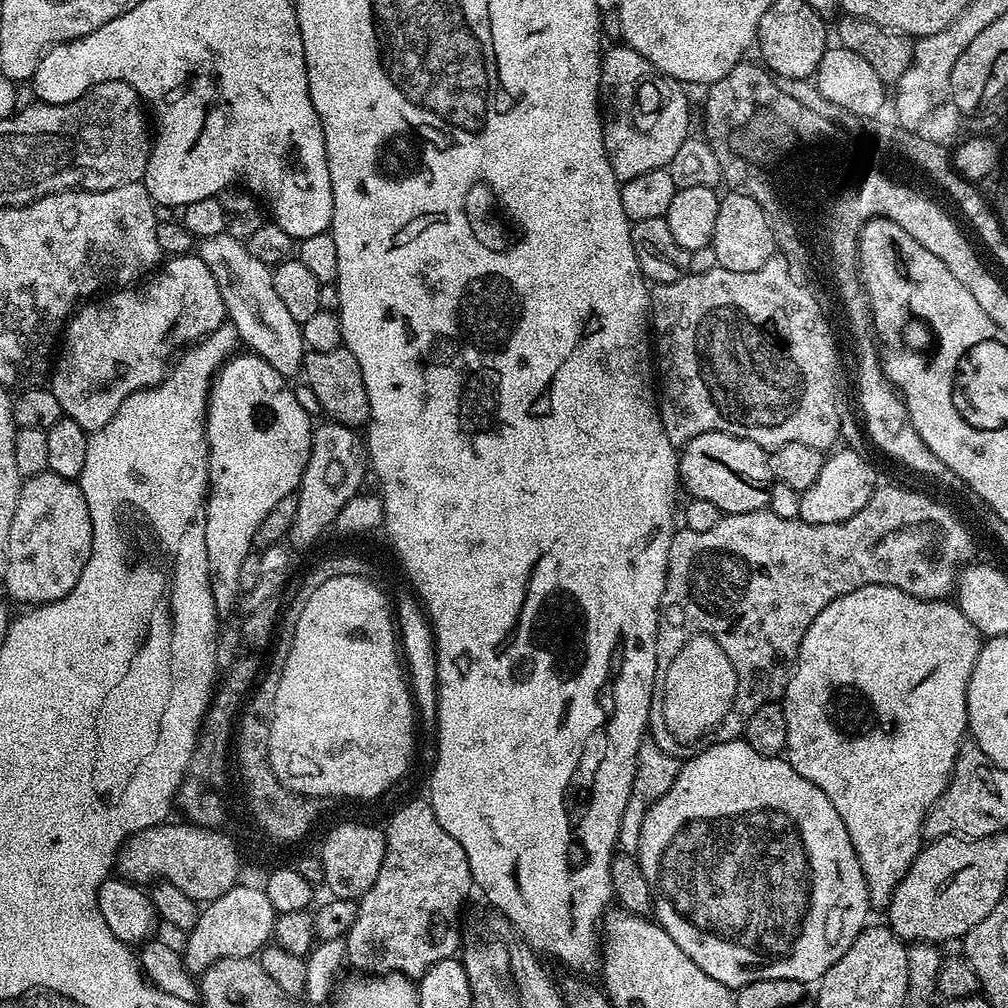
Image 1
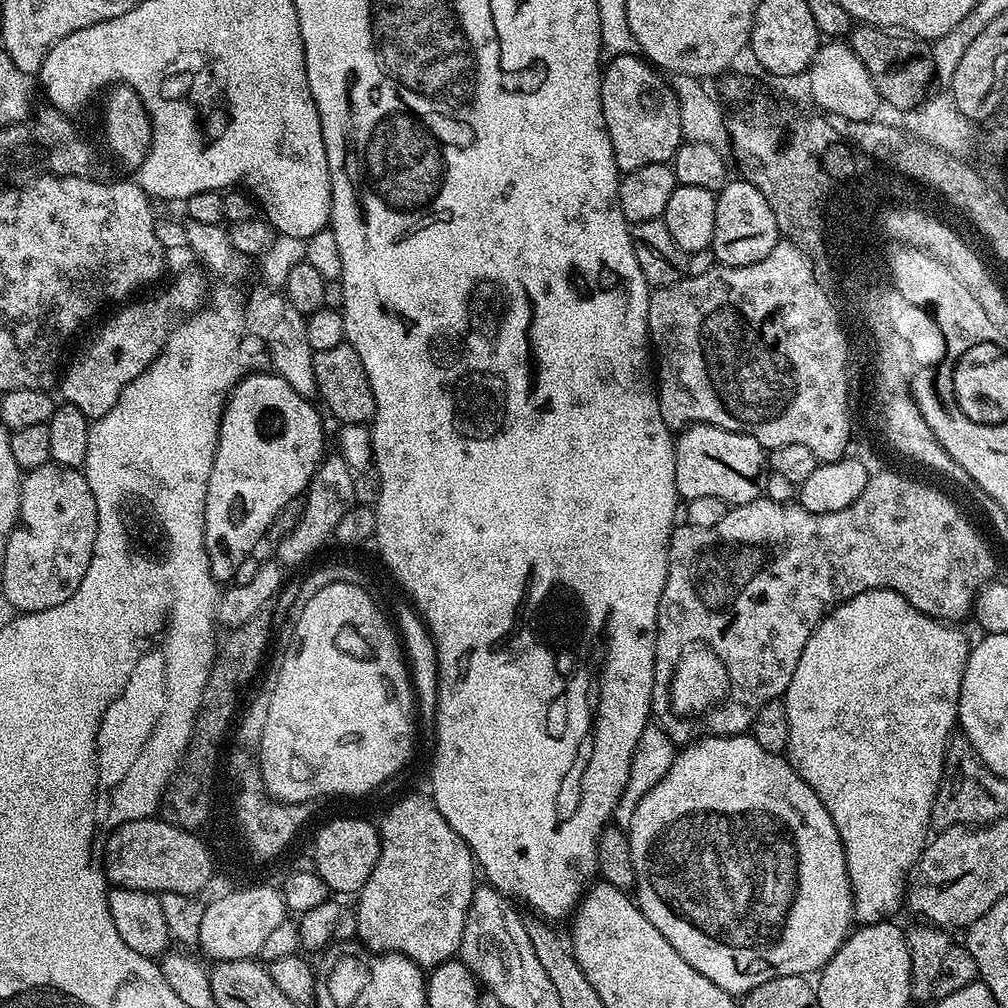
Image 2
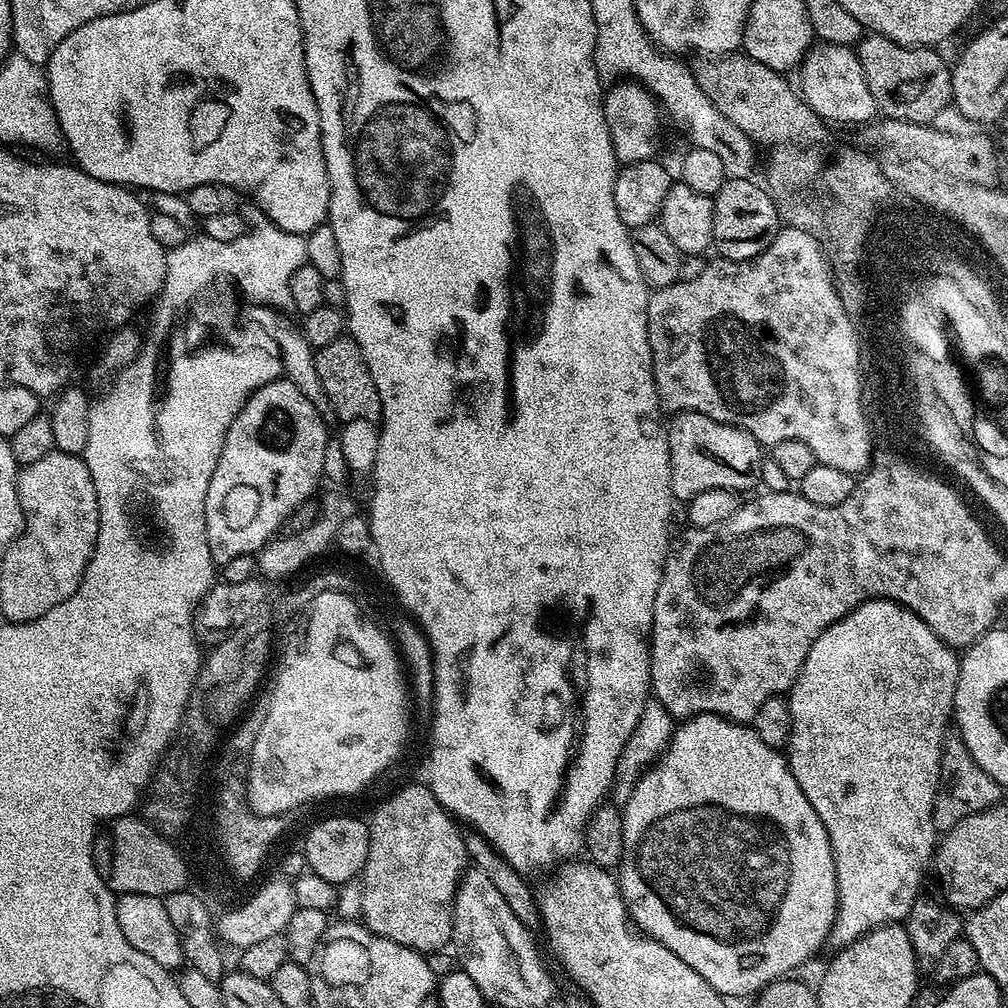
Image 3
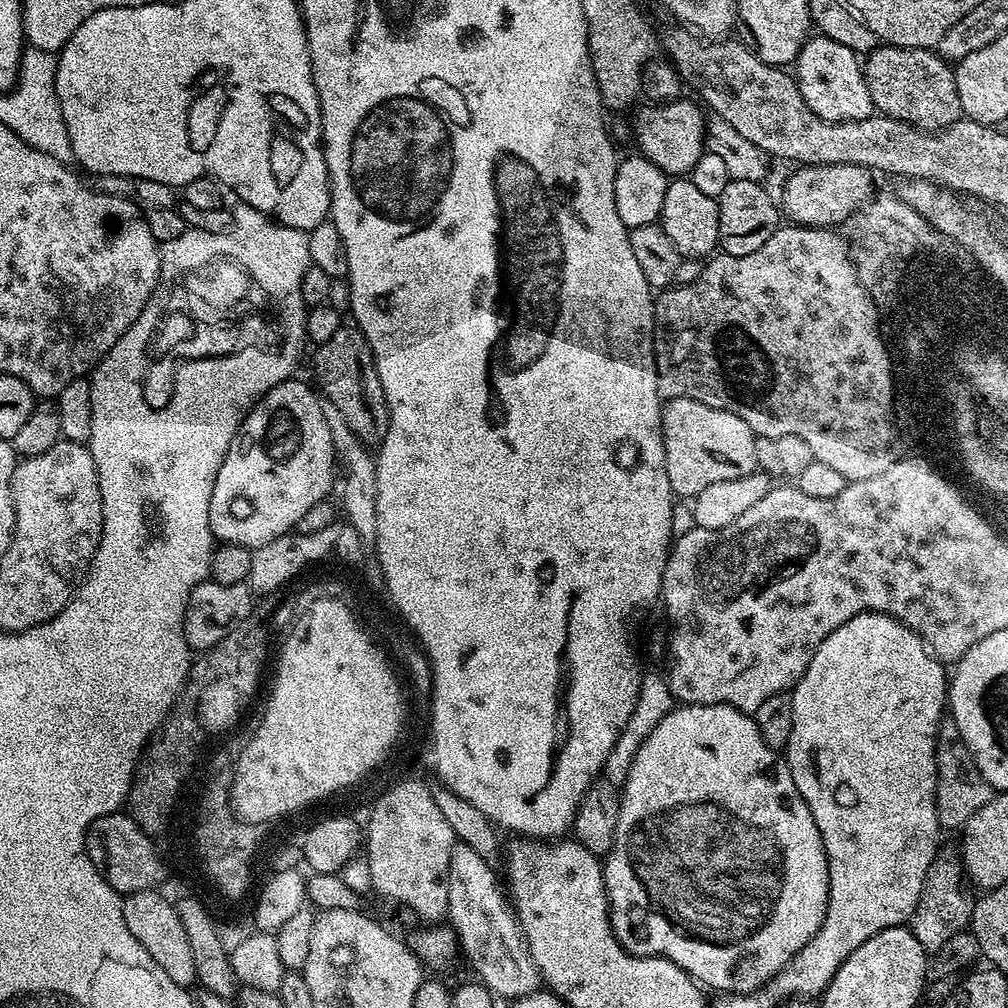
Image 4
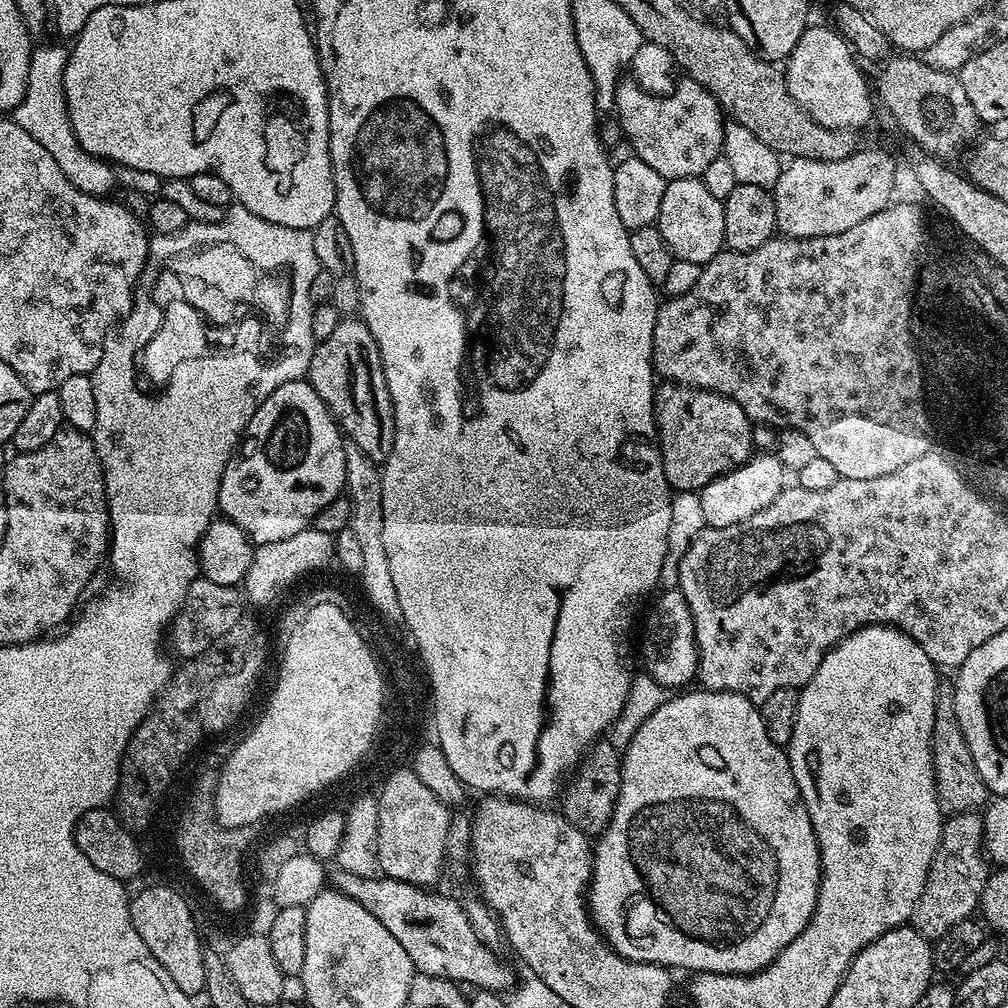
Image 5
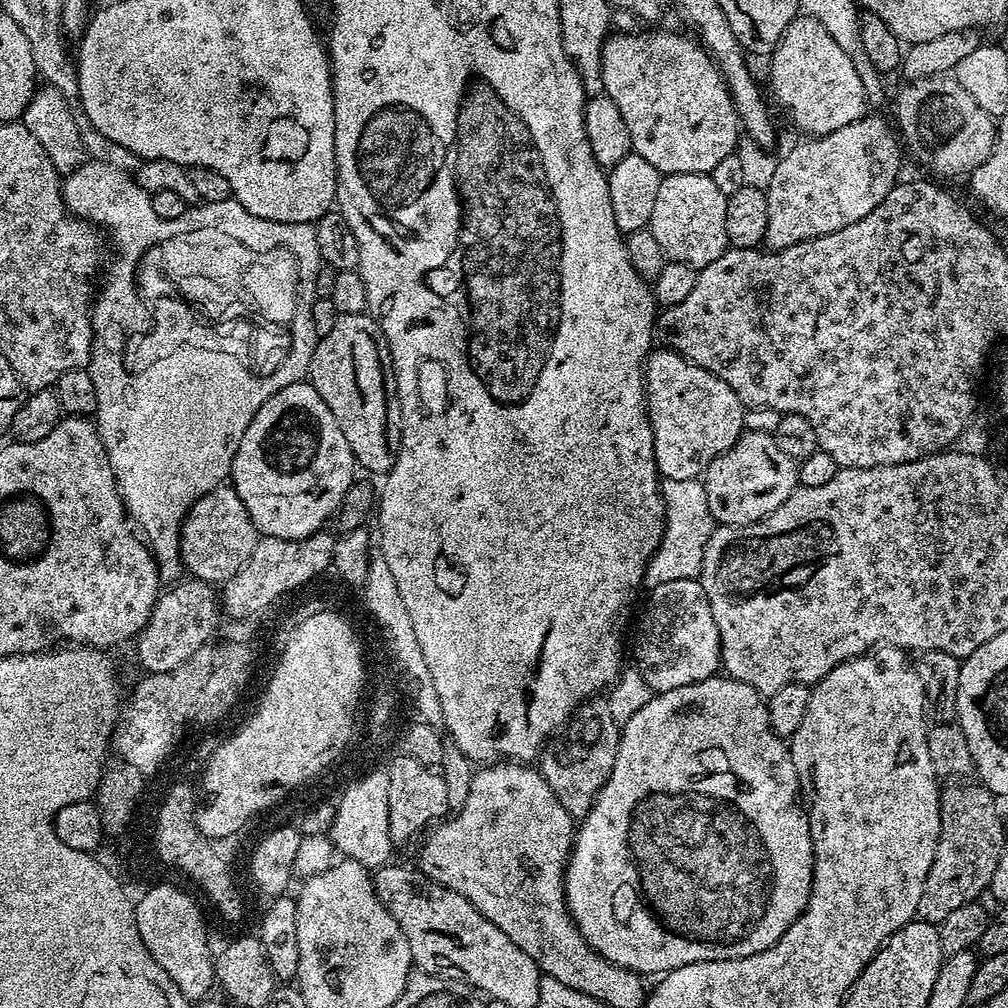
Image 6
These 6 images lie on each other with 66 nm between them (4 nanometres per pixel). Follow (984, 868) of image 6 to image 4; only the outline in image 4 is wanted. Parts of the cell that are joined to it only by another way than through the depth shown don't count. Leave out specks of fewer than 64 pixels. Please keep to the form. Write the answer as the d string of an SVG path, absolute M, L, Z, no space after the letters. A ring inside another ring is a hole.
M937 855L926 874L924 889L910 921L914 938L922 942L924 951L929 954L935 954L942 946L946 946L946 942L950 942L950 938L954 938L954 934L965 931L972 923L974 900L973 897L968 897L968 892L964 889L966 873L961 861L953 856Z

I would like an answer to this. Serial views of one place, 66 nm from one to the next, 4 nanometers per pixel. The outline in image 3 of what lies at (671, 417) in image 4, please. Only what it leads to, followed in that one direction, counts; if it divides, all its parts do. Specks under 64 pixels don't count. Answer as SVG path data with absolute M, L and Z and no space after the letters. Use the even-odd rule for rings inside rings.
M677 412L671 417L668 428L668 445L670 446L670 482L672 494L677 501L687 502L698 494L710 490L726 490L743 494L747 488L757 487L761 483L760 463L762 461L762 446L746 430L736 428L732 424L714 422L714 418L706 418L706 414L697 412Z

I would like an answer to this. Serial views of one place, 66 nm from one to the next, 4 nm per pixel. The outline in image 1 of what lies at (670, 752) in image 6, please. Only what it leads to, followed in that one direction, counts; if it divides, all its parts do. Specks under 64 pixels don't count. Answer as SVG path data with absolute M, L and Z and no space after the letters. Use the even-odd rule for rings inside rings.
M744 739L730 742L713 742L704 748L693 760L684 760L680 766L678 778L674 778L674 786L662 794L650 806L646 818L642 818L642 834L640 845L635 855L642 874L646 874L646 882L652 891L652 906L655 919L660 927L678 942L678 946L698 965L710 978L722 982L730 990L745 988L750 982L778 978L779 980L797 980L805 986L818 982L850 950L854 938L869 923L868 887L862 874L862 866L858 862L858 854L854 854L854 846L850 842L850 834L846 834L846 822L838 818L838 810L834 810L834 802L814 786L814 782L806 782L798 770L780 756L758 754Z

